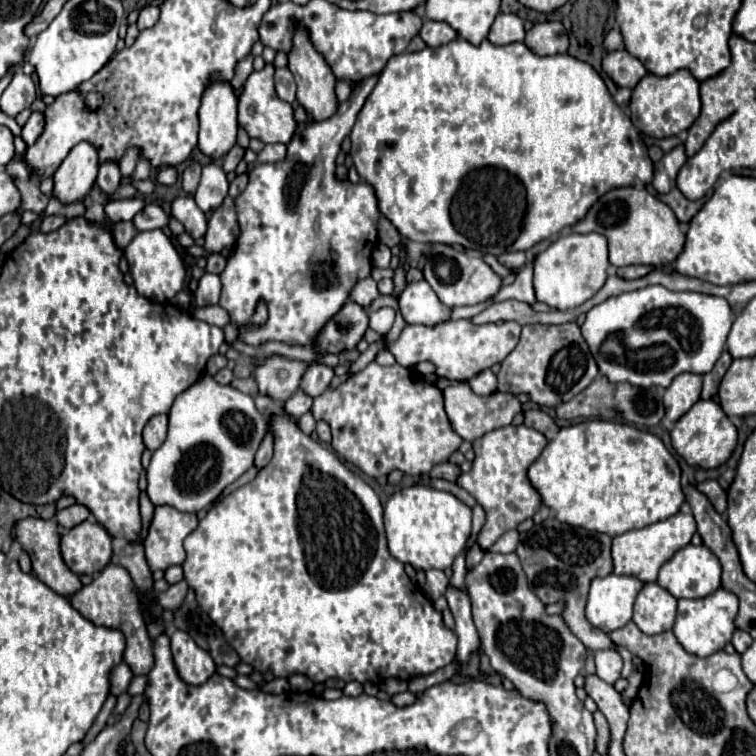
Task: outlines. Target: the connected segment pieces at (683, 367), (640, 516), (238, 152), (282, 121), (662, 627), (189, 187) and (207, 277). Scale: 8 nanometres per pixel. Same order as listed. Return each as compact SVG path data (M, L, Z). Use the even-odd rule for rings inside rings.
M648 285L594 305L586 313L582 337L610 383L666 389L680 373L706 375L712 371L724 351L732 321L732 309L722 297Z
M594 419L562 427L558 437L548 443L548 447L530 467L528 477L542 495L544 505L556 511L558 521L566 521L568 525L578 525L598 533L608 533L612 537L664 521L676 515L680 511L680 505L684 503L684 493L680 487L680 467L676 459L656 435L624 423Z
M234 145L234 147L222 157L222 169L224 169L226 173L234 171L236 165L242 161L242 157L244 157L244 149L238 147L238 145Z
M266 65L262 71L252 71L246 79L242 93L238 97L238 123L246 129L250 137L256 137L264 143L288 143L296 131L296 121L292 113L292 105L280 101L274 91L274 67ZM254 109L254 115L250 115Z
M646 583L636 597L632 621L648 635L670 631L676 621L676 603L658 583Z
M194 161L190 163L184 171L182 171L182 189L190 195L194 195L194 189L198 189L198 181L200 181L200 165Z
M204 273L198 281L198 289L194 291L194 299L198 307L216 305L220 299L220 277L214 273Z

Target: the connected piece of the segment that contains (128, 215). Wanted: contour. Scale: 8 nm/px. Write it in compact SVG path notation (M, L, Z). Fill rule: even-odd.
M118 199L118 201L108 201L104 205L104 213L112 223L120 221L130 221L138 211L142 211L146 203L142 199Z

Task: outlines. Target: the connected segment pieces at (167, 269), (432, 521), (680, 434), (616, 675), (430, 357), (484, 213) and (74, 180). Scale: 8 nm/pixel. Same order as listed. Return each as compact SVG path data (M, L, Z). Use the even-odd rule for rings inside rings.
M162 229L140 231L132 239L132 243L124 249L124 255L128 259L130 273L134 277L134 285L138 289L138 293L142 293L146 299L150 299L154 303L168 303L176 293L180 293L184 289L184 281L186 281L184 263L182 263L178 251L174 249L174 245L170 243L170 239L162 233Z
M422 485L398 489L384 507L384 525L390 553L414 569L446 569L464 551L472 533L472 509L452 493Z
M698 401L686 415L682 415L672 429L672 447L684 457L688 465L698 465L702 469L716 469L726 463L738 443L738 433L732 421L722 413L722 407L716 401Z
M597 651L594 654L596 675L610 685L621 678L623 659L617 651Z
M470 319L446 321L442 325L436 325L434 329L426 329L422 325L406 325L400 339L392 343L388 349L402 367L412 367L420 361L430 361L436 365L438 377L468 381L482 369L488 369L494 363L504 361L506 355L516 347L520 329L522 327L516 321L474 325Z
M454 39L454 41L450 41L450 43L442 45L442 47L436 47L436 49L426 47L424 51L418 51L418 53L394 55L394 57L386 63L386 69L380 73L380 77L378 77L378 81L376 81L376 87L372 89L370 97L366 99L366 103L364 103L364 107L362 107L362 111L360 111L358 115L360 115L360 117L356 119L356 123L354 123L352 131L350 131L350 141L352 141L352 151L350 151L350 155L352 155L352 161L354 161L354 165L356 165L356 171L358 171L360 179L366 181L366 183L374 189L376 199L378 199L378 209L380 209L380 213L382 213L384 217L388 217L388 219L394 223L394 227L400 231L402 237L406 237L406 239L410 239L410 241L418 241L418 243L464 245L466 249L468 249L468 247L474 247L474 249L478 249L480 253L490 253L490 255L494 255L494 257L498 257L498 255L502 255L502 253L506 253L506 251L526 251L526 249L534 247L536 243L540 243L542 239L548 239L548 237L560 233L564 227L576 225L580 219L586 217L588 209L590 209L604 193L608 193L610 189L618 189L618 187L644 187L644 185L648 185L648 183L652 181L652 161L650 161L648 151L646 151L646 147L644 147L644 143L642 143L642 139L640 139L640 133L638 133L638 129L632 125L632 121L622 113L622 109L614 103L614 99L610 97L610 93L608 93L608 89L606 89L602 77L600 77L588 63L584 63L584 61L578 61L578 59L574 59L574 57L570 57L570 55L538 57L538 55L534 55L524 43L510 43L510 45L498 47L498 45L492 45L488 39L484 39L478 47L474 47L474 45L470 45L468 41L464 41L464 39ZM396 173L404 173L404 175L400 177L398 185L396 185Z
M82 141L70 149L54 173L54 197L64 203L84 199L98 175L98 151L92 143Z

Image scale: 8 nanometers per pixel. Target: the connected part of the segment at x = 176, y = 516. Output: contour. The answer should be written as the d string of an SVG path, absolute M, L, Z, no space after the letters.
M160 505L150 521L144 551L150 571L182 565L186 559L184 539L198 527L196 513L180 513L170 505Z

